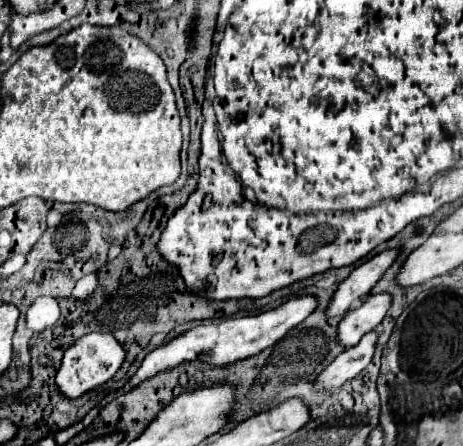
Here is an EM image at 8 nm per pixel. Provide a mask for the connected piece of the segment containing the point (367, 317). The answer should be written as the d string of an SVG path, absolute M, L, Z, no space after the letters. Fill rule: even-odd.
M388 292L370 296L366 302L356 306L342 318L342 322L338 326L338 340L346 348L356 346L366 332L374 330L382 322L382 318L390 310L390 306L392 306L392 296Z

